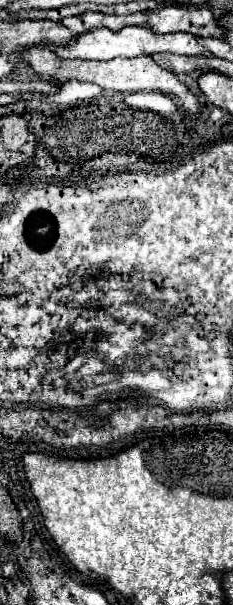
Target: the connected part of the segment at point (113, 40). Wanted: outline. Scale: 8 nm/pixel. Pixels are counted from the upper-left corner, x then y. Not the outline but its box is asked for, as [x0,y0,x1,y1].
[56,26,210,60]

